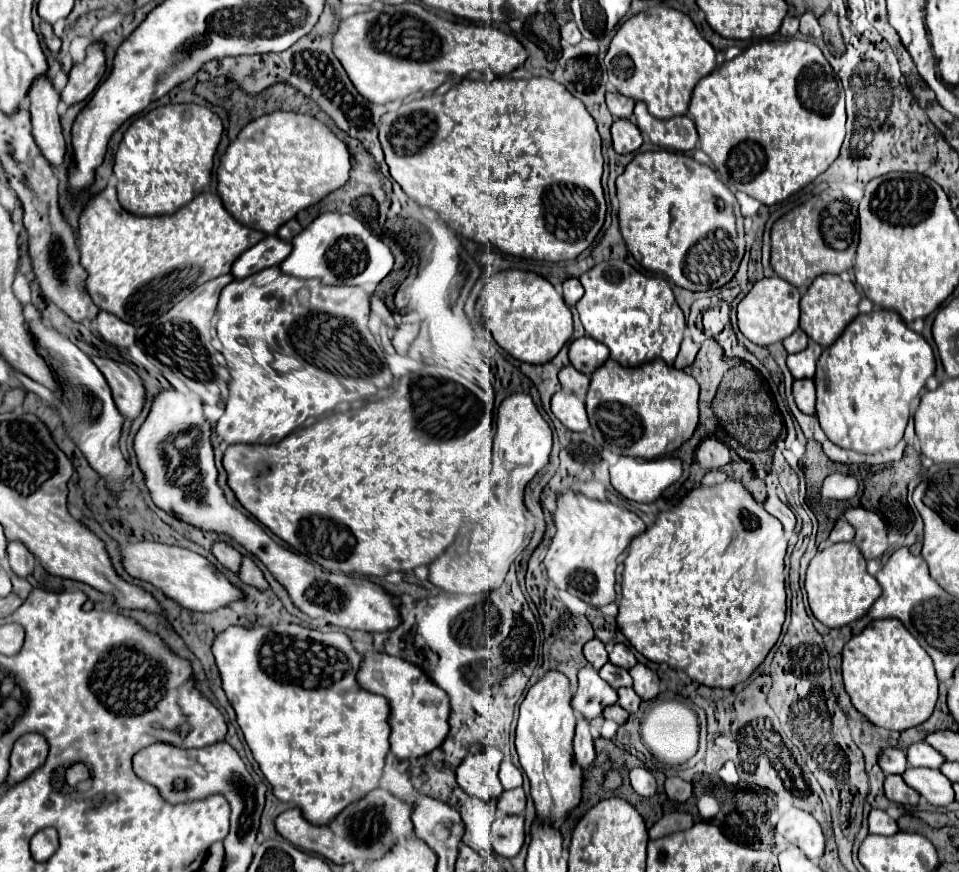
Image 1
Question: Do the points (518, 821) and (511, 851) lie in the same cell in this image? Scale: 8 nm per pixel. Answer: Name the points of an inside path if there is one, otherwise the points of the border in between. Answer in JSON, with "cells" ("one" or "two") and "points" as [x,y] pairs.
{"cells":"one","points":[[515,836]]}

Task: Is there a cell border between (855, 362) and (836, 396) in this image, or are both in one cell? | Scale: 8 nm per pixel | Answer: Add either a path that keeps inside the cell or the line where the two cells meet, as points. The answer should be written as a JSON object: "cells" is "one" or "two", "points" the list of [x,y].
{"cells":"one","points":[[844,378]]}

